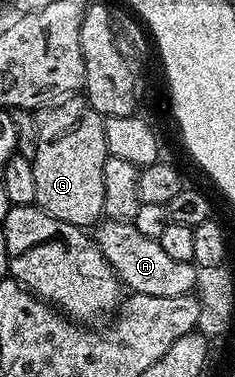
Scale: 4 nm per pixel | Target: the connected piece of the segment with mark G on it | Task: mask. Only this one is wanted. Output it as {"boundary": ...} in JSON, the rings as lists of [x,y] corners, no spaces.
{"boundary":[[[66,98],[44,109],[37,116],[37,153],[32,158],[36,207],[82,230],[96,225],[105,211],[103,166],[109,156],[104,119],[84,99]]]}

